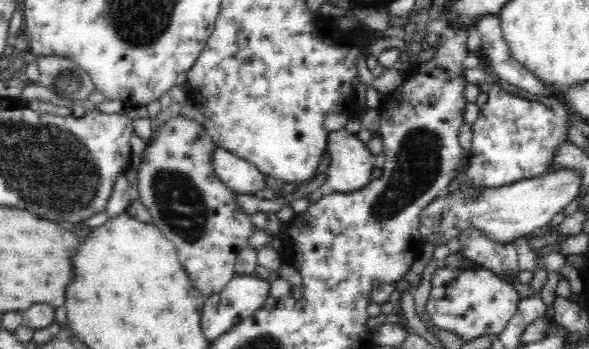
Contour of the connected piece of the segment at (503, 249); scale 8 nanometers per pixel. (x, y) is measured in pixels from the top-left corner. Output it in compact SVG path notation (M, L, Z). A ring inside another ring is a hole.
M466 231L466 233L462 233L458 237L458 242L460 243L459 252L462 253L466 260L473 261L481 268L494 272L499 279L506 281L514 289L513 284L510 283L511 278L518 281L518 274L520 273L520 263L515 244L508 243L508 245L503 245L502 243L495 243L480 231Z

